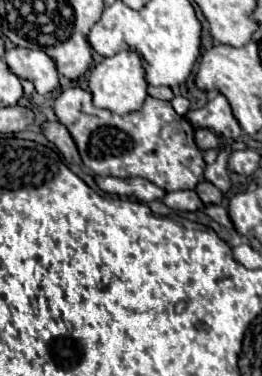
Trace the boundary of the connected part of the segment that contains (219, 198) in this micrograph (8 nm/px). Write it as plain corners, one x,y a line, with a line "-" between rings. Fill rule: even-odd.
201,182
197,184
195,192
201,196
201,200
205,204
221,204
223,202
223,192
219,188
215,188
211,182

